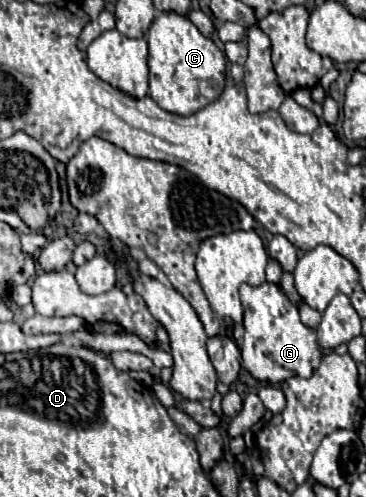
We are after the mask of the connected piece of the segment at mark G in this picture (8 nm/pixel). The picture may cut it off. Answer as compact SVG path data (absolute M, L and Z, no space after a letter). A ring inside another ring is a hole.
M268 281L258 287L242 285L240 301L244 307L243 326L246 329L240 347L242 366L254 379L282 383L294 375L310 377L318 369L322 351L316 345L316 333L302 325L296 305L290 303L280 285Z

